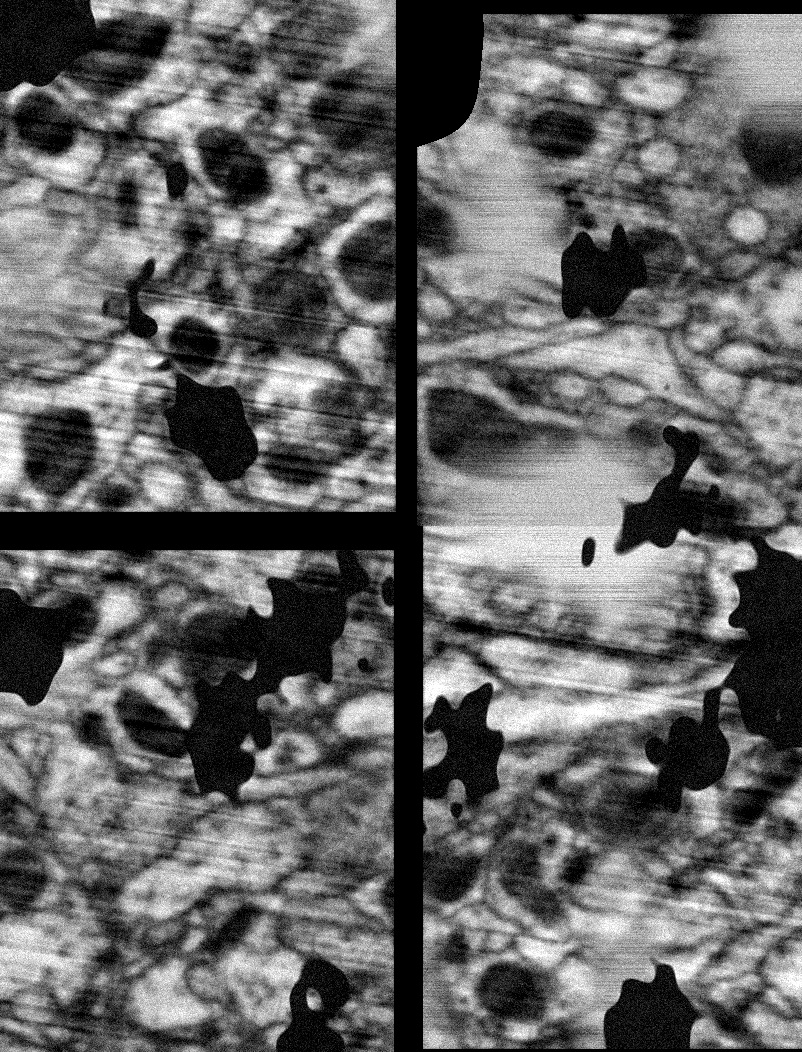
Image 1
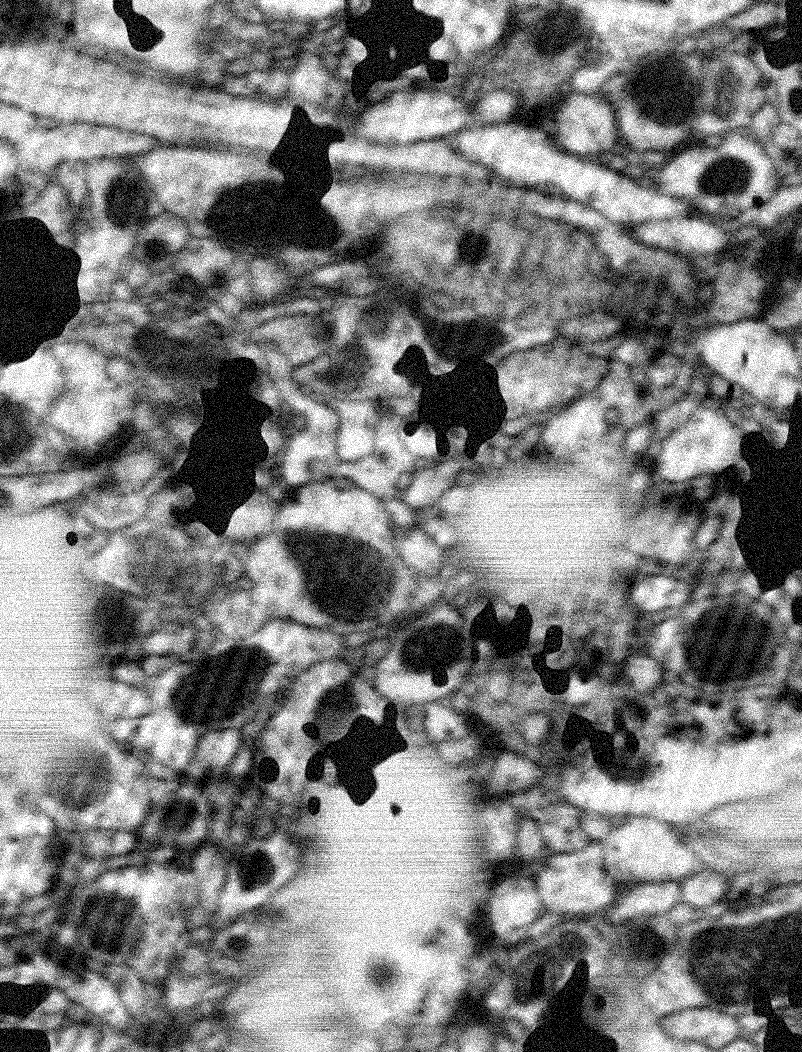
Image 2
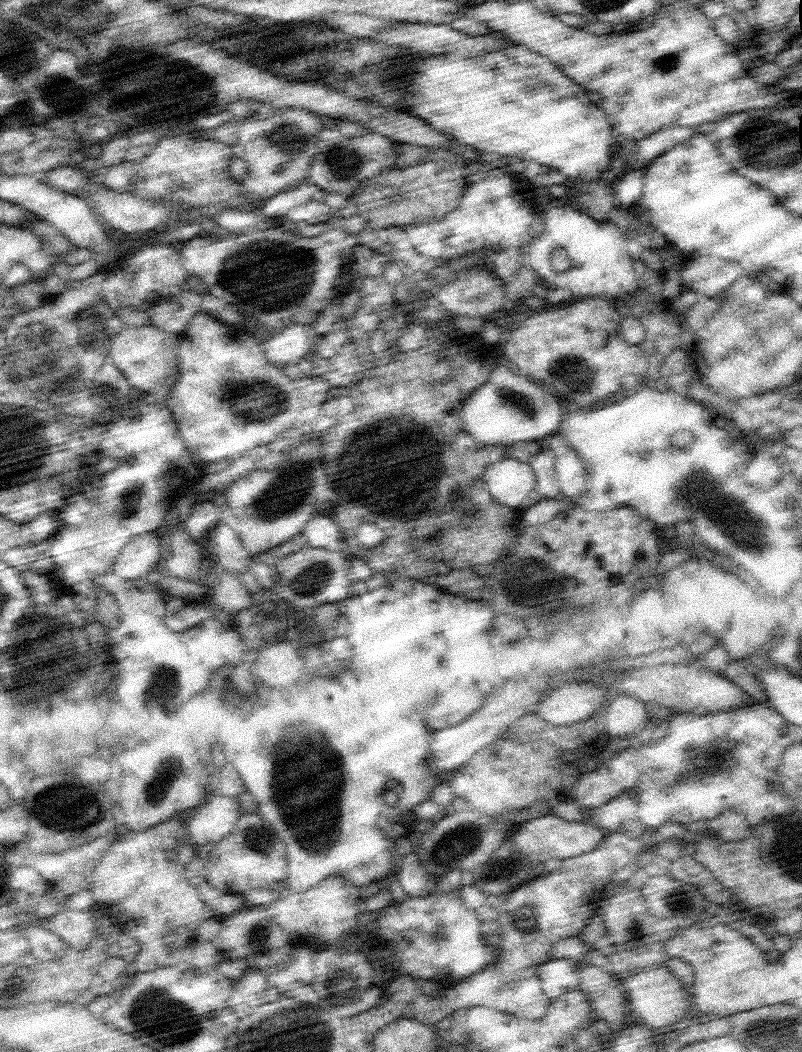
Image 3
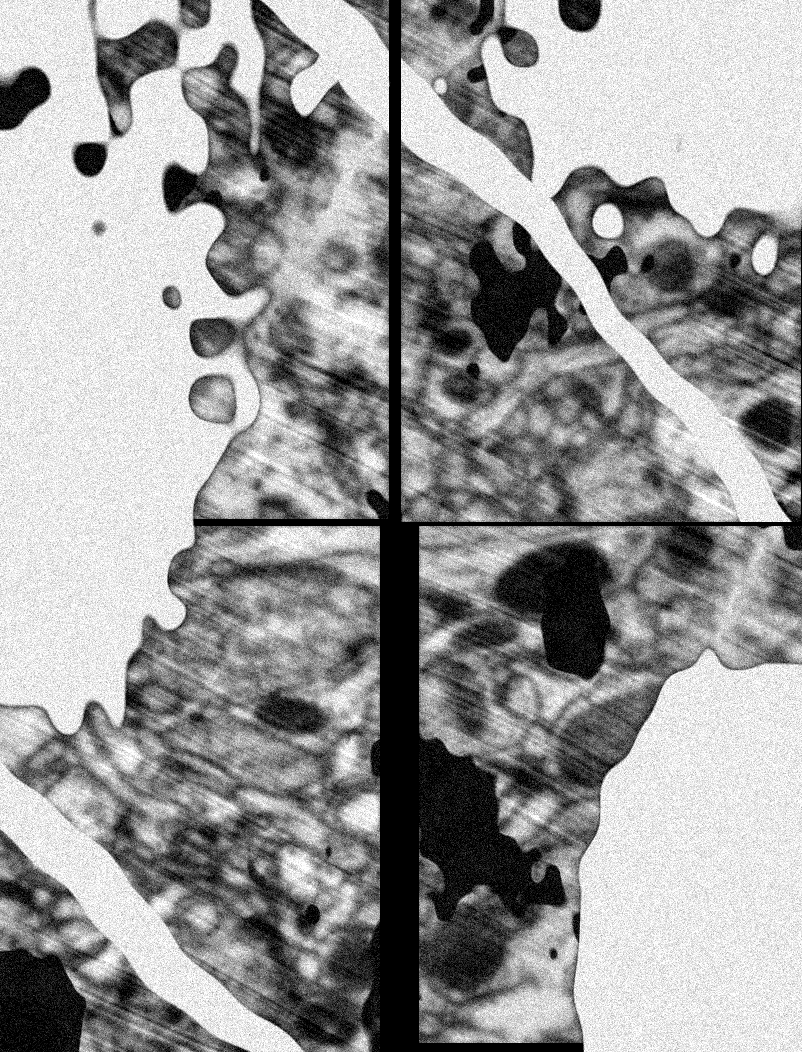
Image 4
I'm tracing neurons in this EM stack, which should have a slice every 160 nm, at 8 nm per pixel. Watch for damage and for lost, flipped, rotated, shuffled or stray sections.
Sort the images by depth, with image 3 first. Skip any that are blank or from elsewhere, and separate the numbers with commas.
3, 1, 2, 4

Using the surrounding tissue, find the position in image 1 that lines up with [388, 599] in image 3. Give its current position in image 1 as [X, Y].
[786, 279]

